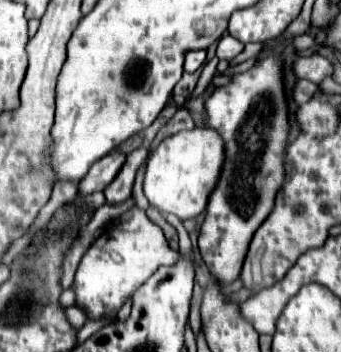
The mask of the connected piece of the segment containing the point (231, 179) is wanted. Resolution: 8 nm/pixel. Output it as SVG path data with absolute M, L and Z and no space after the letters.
M265 57L263 61L257 61L253 69L235 75L231 83L217 87L213 91L213 95L205 103L205 109L207 109L207 125L213 127L225 141L225 165L219 183L211 193L207 205L207 215L199 233L199 251L205 265L209 267L211 277L219 279L221 285L231 285L239 277L249 241L257 231L257 227L271 213L275 195L285 177L283 155L285 155L287 135L289 135L289 115L287 115L287 97L281 79L281 59Z

